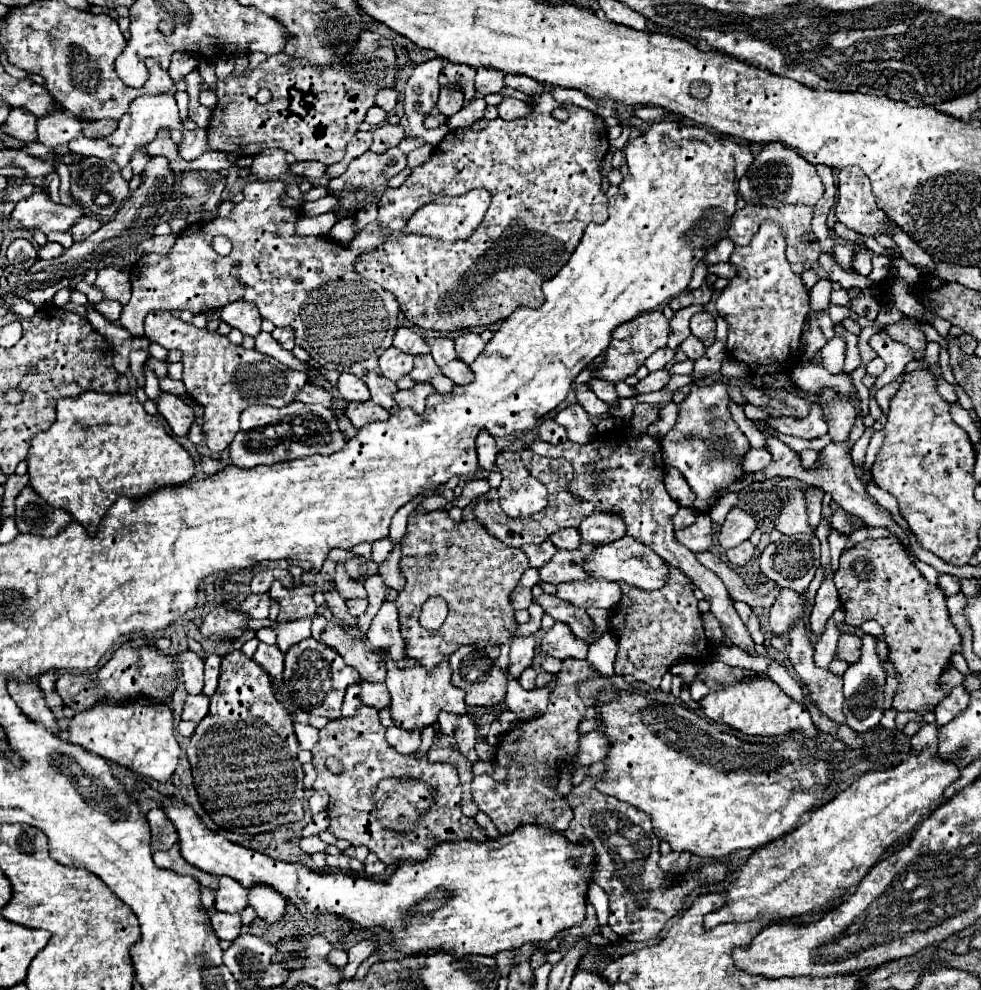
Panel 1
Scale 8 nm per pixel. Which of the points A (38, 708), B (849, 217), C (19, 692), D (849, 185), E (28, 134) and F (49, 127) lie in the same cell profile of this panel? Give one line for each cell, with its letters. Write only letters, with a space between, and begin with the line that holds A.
A C
B D
E
F

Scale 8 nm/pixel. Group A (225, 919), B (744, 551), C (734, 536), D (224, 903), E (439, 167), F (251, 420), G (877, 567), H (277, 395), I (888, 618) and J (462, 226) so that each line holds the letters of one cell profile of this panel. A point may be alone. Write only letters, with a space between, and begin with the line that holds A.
A
B
C
D
E
F
G I
H
J

